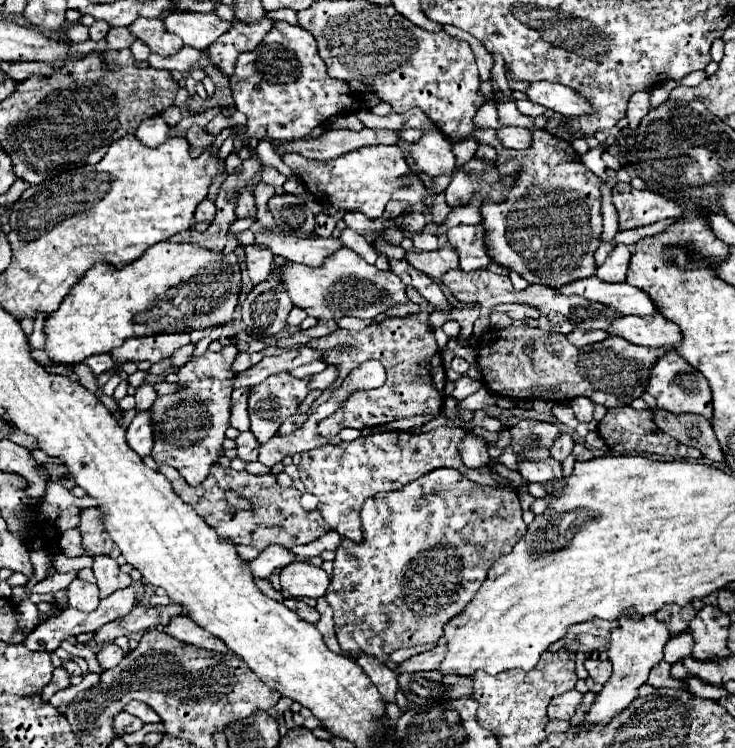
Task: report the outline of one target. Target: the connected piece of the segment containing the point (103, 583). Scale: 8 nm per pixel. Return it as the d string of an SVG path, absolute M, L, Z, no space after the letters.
M96 556L92 570L96 576L96 584L100 588L100 598L110 596L110 592L118 588L126 588L132 580L128 574L120 570L120 564L110 556Z

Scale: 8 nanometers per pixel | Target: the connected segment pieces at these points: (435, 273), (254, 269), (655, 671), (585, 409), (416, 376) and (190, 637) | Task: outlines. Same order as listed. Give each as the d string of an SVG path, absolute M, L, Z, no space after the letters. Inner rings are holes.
M412 248L408 252L408 262L430 278L440 280L448 270L458 268L458 252L454 248L440 248L432 252L418 252Z
M250 230L242 232L238 242L246 250L246 264L248 264L248 272L250 272L252 284L264 282L270 276L270 272L272 272L272 258L274 258L274 254L266 246L256 244L256 238L254 238L254 234Z
M664 660L658 662L658 664L650 670L647 684L654 688L684 688L684 690L688 690L688 684L686 684L686 682L672 680L672 676L668 674L668 668L670 668L668 662L664 662Z
M578 396L578 398L574 398L574 400L570 402L570 406L572 406L572 410L574 410L578 422L590 422L590 420L592 420L594 402L588 400L586 396Z
M406 288L410 298L418 298L420 312L410 318L384 318L380 322L372 322L360 332L352 330L336 330L328 336L314 338L308 342L308 346L330 350L330 354L324 358L326 364L338 364L340 376L336 378L336 388L342 386L344 378L358 368L366 360L378 360L386 368L386 384L376 390L356 390L350 394L350 398L328 418L324 418L318 424L318 434L324 438L336 436L342 428L374 428L392 420L410 418L418 414L438 414L444 404L444 384L446 374L442 366L440 352L436 348L436 340L432 334L432 328L428 324L428 316L434 312L432 304L428 304L414 288ZM340 344L352 344L356 350L352 352L336 352Z
M174 616L168 626L166 626L166 634L170 634L172 638L180 640L180 642L188 642L194 644L198 648L206 648L206 650L216 650L216 652L226 652L226 644L222 640L216 640L214 636L208 636L208 632L200 630L196 624L192 624L192 620L188 620L186 616Z

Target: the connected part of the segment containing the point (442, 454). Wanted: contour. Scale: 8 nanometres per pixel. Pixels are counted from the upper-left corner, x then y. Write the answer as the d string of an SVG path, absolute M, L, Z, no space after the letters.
M436 428L432 432L390 430L390 432L376 432L370 436L360 436L354 442L340 442L336 446L326 444L326 446L302 452L302 462L298 466L300 478L306 486L306 492L320 498L318 510L322 512L330 528L358 542L362 540L358 510L360 510L360 504L364 504L368 496L374 496L376 492L400 490L408 482L436 468L442 468L442 466L456 468L464 472L464 476L468 476L472 482L478 482L482 486L494 486L494 488L508 486L508 484L496 482L486 466L468 468L460 460L460 452L456 444L464 438L464 432L466 432L464 428Z

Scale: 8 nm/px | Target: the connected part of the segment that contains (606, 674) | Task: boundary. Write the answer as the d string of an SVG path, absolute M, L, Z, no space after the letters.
M586 660L586 662L584 662L584 666L586 666L586 670L588 670L590 678L592 678L596 684L606 684L606 682L608 682L608 678L612 676L612 664L610 664L610 660L606 660L606 662Z

